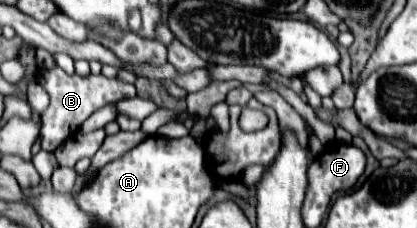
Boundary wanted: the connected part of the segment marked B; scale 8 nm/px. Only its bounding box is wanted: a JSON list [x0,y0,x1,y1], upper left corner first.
[39,66,135,152]

